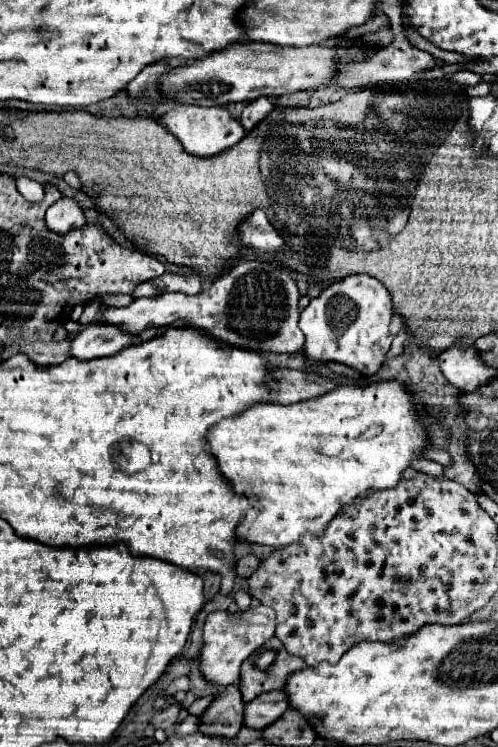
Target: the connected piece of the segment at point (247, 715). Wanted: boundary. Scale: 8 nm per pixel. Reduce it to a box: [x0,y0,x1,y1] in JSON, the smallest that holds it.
[244,690,288,730]

